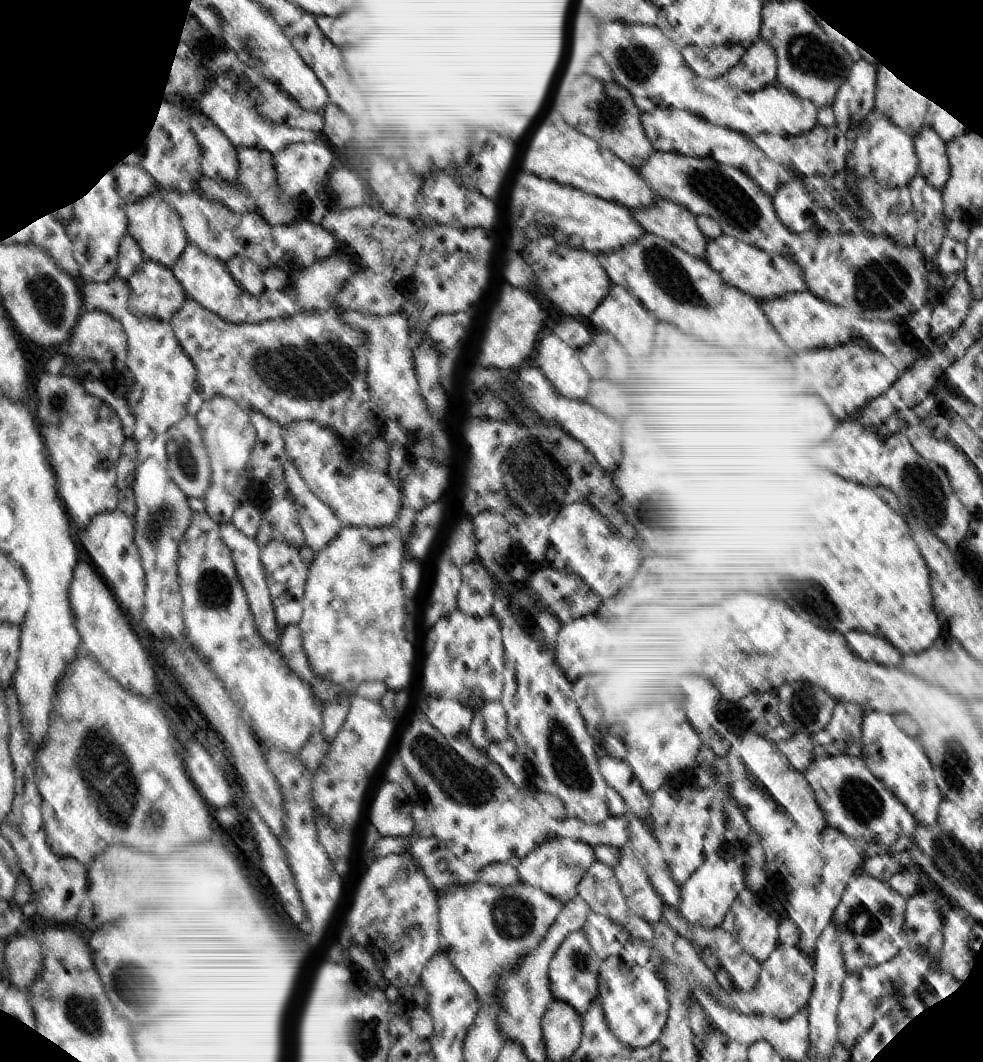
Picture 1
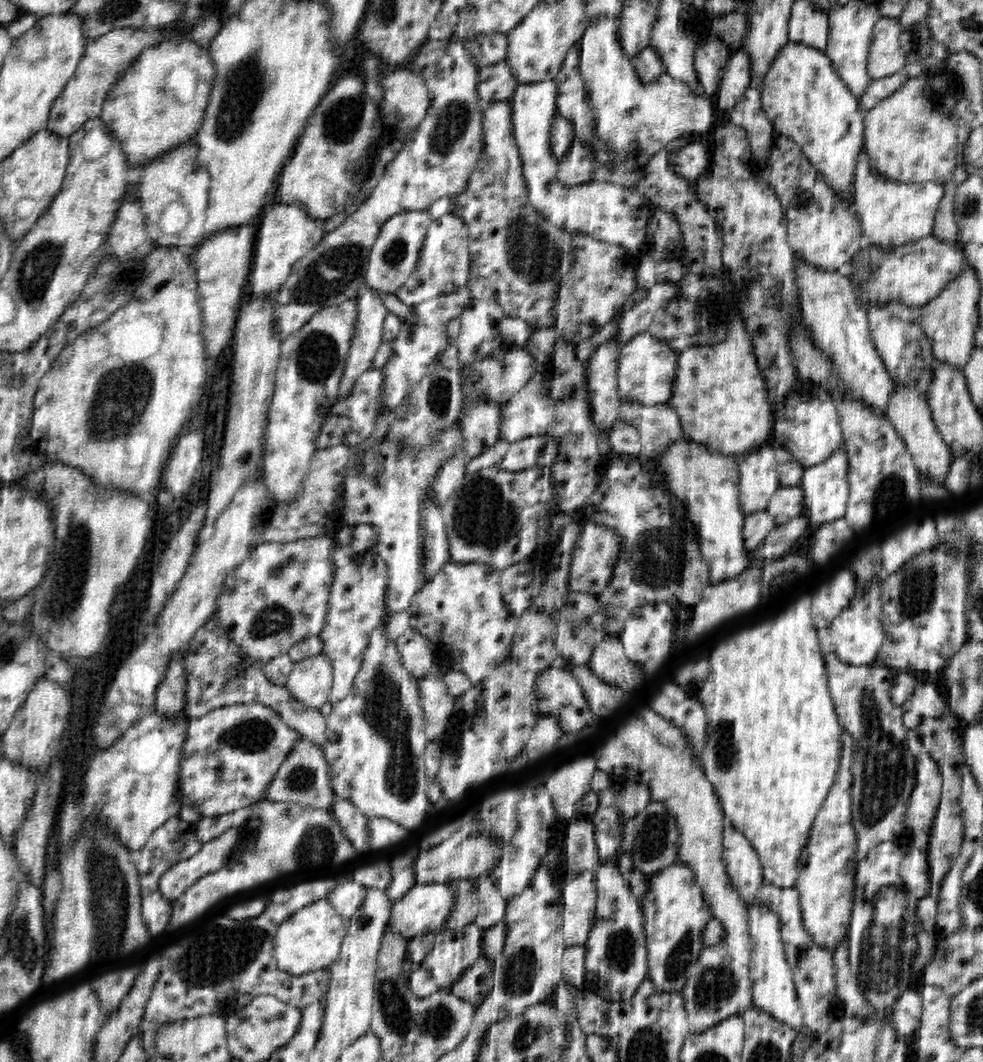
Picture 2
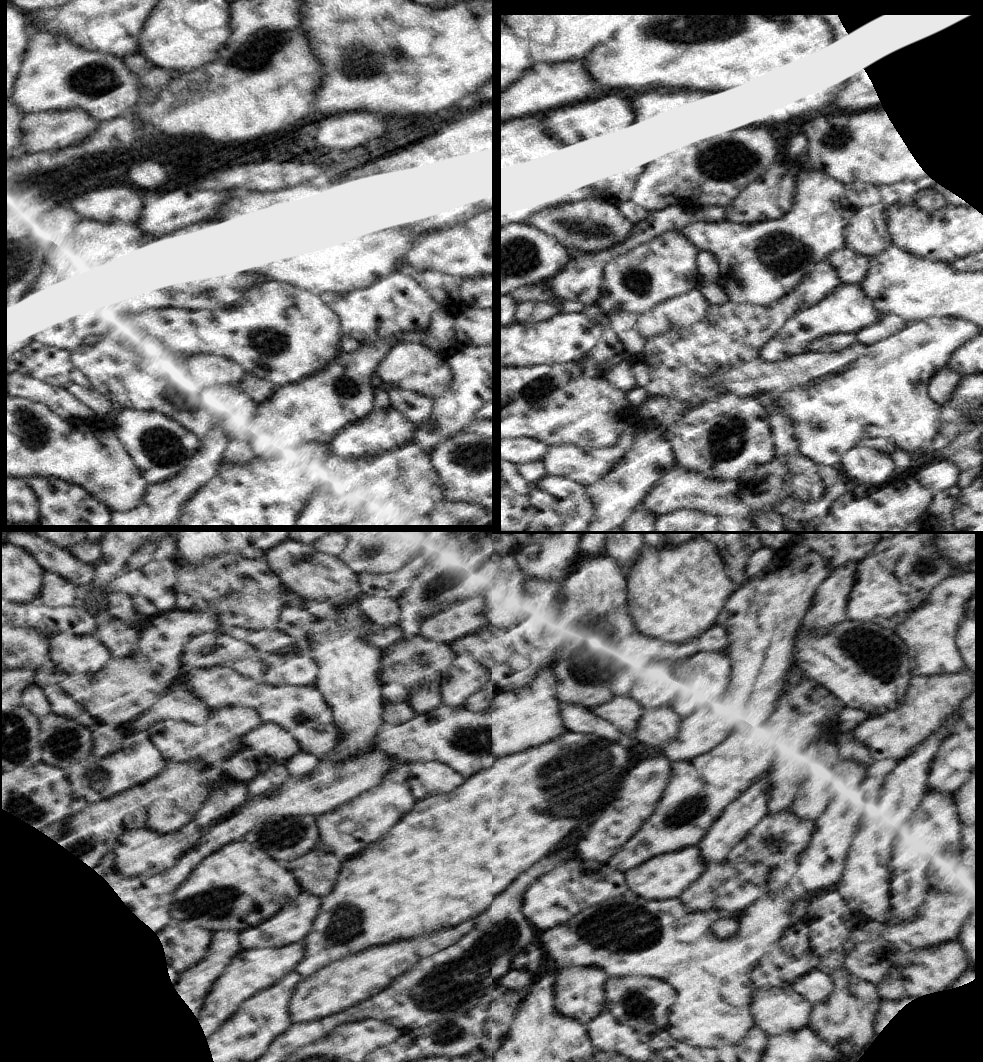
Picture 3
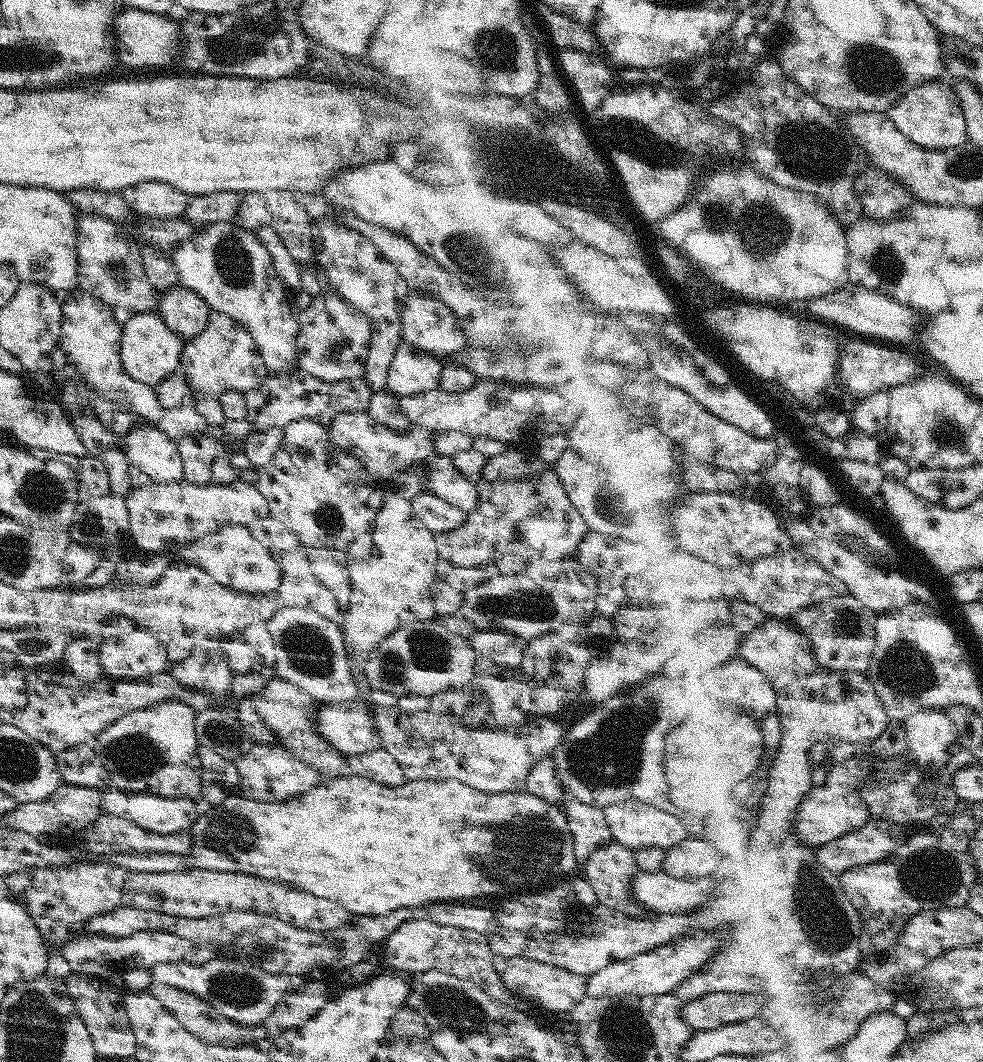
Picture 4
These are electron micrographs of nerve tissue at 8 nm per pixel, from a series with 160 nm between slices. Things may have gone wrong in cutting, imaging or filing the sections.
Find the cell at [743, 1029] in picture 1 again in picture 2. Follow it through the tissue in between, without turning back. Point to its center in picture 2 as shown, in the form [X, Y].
[535, 957]

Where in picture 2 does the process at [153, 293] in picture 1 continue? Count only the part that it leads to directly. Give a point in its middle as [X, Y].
[497, 81]

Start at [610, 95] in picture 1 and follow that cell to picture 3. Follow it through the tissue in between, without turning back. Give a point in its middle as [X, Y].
[930, 700]

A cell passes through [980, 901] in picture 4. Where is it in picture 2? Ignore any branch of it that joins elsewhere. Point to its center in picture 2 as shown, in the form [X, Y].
[877, 89]

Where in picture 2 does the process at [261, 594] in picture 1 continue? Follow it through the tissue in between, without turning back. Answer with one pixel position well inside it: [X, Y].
[370, 311]

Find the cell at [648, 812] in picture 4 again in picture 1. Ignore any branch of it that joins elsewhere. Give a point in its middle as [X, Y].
[555, 357]

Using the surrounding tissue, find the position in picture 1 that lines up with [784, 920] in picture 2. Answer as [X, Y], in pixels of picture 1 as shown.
[955, 663]

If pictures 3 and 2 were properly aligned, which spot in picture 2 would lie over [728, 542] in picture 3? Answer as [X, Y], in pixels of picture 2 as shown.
[695, 317]

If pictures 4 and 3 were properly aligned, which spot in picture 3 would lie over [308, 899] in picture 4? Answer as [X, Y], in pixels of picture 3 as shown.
[452, 919]

